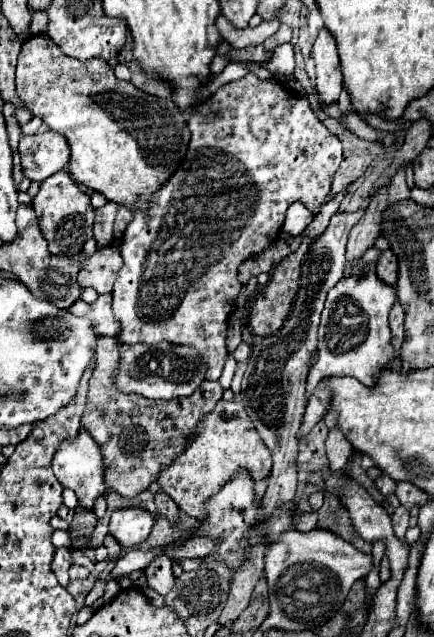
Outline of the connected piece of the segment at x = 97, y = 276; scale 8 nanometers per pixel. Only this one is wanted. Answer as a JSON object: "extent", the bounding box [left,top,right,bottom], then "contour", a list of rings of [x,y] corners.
{"extent":[72,243,122,293],"contour":[[[112,243],[110,247],[106,247],[106,251],[96,251],[92,257],[84,257],[82,255],[74,255],[72,259],[82,263],[82,271],[78,275],[78,283],[86,289],[92,287],[98,293],[112,293],[114,281],[118,277],[118,271],[122,267],[122,257],[118,253],[118,245]]]}

